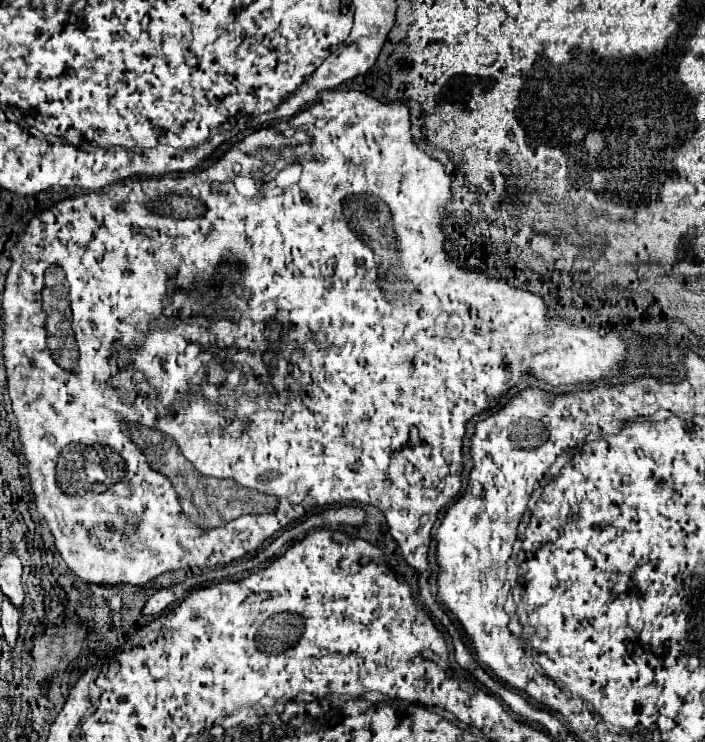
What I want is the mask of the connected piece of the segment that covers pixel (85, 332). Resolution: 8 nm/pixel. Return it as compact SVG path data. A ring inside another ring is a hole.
M325 90L325 92L321 92L321 96L319 96L319 100L317 100L317 102L315 102L315 104L313 104L313 106L309 106L309 108L305 108L305 110L303 110L303 112L299 112L299 116L293 116L293 118L291 118L291 120L281 120L281 124L275 124L275 126L269 126L269 128L263 128L263 130L255 130L255 132L253 132L253 134L249 134L249 136L247 136L247 138L245 138L245 140L243 140L243 142L237 142L237 144L235 144L235 146L233 146L233 148L231 148L231 150L229 150L229 152L227 152L227 154L225 154L225 156L223 156L223 158L221 158L221 160L219 160L219 162L217 162L217 164L213 164L213 166L211 166L211 168L209 168L209 169L207 169L207 174L208 174L208 175L207 175L207 176L205 176L205 172L203 172L203 170L195 170L195 172L201 172L201 174L203 174L203 176L197 176L197 174L195 174L195 180L197 180L197 182L201 182L201 180L203 180L203 188L205 188L205 184L207 184L207 182L208 182L208 183L210 183L210 184L213 184L213 186L212 186L212 187L211 187L211 191L207 191L207 198L201 198L201 200L211 200L211 196L213 196L213 200L215 200L215 196L216 196L216 192L218 192L218 191L219 191L219 190L226 190L226 185L233 185L233 183L234 183L234 185L233 185L233 186L235 186L235 185L236 185L236 184L235 184L235 183L236 183L236 182L235 182L235 181L240 181L240 180L235 180L235 179L239 179L239 178L236 178L236 177L237 177L237 176L247 176L247 174L249 174L249 176L253 176L253 178L255 178L255 180L257 180L257 182L259 182L259 184L263 184L263 182L269 182L269 180L273 180L273 178L275 178L275 174L277 174L277 172L279 172L279 170L281 170L281 168L285 168L285 166L287 166L287 162L289 162L289 164L293 164L293 162L297 162L297 164L301 164L301 166L303 166L303 174L301 174L301 178L299 178L299 182L297 182L297 184L293 184L293 186L289 186L289 188L285 188L285 190L283 190L283 188L273 188L273 190L269 190L269 192L267 192L267 196L259 196L259 198L257 198L257 200L252 200L252 199L246 199L246 198L245 198L245 197L243 197L243 196L240 196L240 198L236 198L236 197L235 197L235 198L234 198L234 197L232 197L232 200L233 200L233 204L237 204L237 206L238 206L238 204L239 204L239 205L240 205L240 204L242 204L242 205L241 205L241 212L242 212L242 211L243 211L243 212L251 212L251 213L252 213L252 214L254 214L254 215L253 215L253 216L254 216L254 217L255 217L255 222L227 222L227 214L203 214L203 216L199 216L199 218L181 218L181 216L177 216L177 218L175 218L175 216L171 216L171 214L161 214L161 212L149 212L149 208L147 208L147 204L149 204L149 202L155 202L155 200L165 200L165 198L167 198L167 196L173 196L173 194L175 194L175 178L171 178L171 176L161 176L161 178L157 178L157 176L151 176L151 178L133 178L133 180L129 180L129 182L125 182L125 184L117 184L117 186L111 186L111 188L107 188L107 190L103 190L103 192L91 192L91 194L85 194L85 196L77 196L77 198L67 198L67 200L61 200L61 202L57 202L57 204L55 204L55 206L51 206L51 208L49 208L49 210L43 210L43 212L41 212L41 214L39 214L39 216L35 216L35 218L33 218L33 220L31 220L31 222L29 222L29 226L27 226L27 228L25 228L25 232L23 232L23 234L21 234L21 238L19 238L19 242L17 242L17 246L15 246L15 248L13 248L13 252L11 252L11 256L13 256L13 264L11 264L11 268L9 268L9 272L7 272L7 280L5 280L5 292L3 292L3 320L5 320L5 334L3 334L3 360L5 360L5 368L7 368L7 384L9 384L9 396L11 396L11 402L13 402L13 412L15 412L15 418L17 418L17 426L19 426L19 438L21 438L21 442L23 442L23 448L25 448L25 458L27 458L27 464L29 464L29 476L31 476L31 480L33 480L33 492L35 492L35 498L37 498L37 500L35 500L35 502L37 502L37 510L39 510L39 512L41 512L41 514L43 514L43 518L45 518L45 520L47 520L47 524L49 524L49 528L51 528L51 534L53 534L53 536L55 536L55 546L57 546L57 550L59 550L59 552L61 552L61 556L63 556L63 560L65 560L65 562L67 562L67 566L69 566L69 568L71 568L71 570L73 570L73 572L75 572L75 574L77 574L77 576L79 576L79 578L83 578L83 580L85 580L85 582L95 582L95 584L101 584L101 582L105 582L105 584L119 584L119 582L125 582L125 584L147 584L147 582L149 582L149 580L153 580L153 578L157 578L157 576L159 576L159 574L163 574L163 572L169 572L169 570L181 570L181 568L191 568L191 566L217 566L217 564L227 564L227 562L233 562L233 560L237 560L237 558L243 558L243 556L247 556L247 554L251 554L251 552L257 552L257 548L259 548L259 546L261 546L261 544L263 544L263 542L265 542L265 540L267 540L267 538L271 538L271 536L273 536L273 534L275 534L275 532L279 532L279 530L283 530L283 528L285 528L285 526L289 526L289 524L291 524L291 522L293 522L293 520L299 520L299 518L301 518L301 516L303 516L303 514L305 514L305 512L307 512L307 510L311 510L311 508L315 508L315 506L329 506L329 504L337 504L337 502L349 502L349 500L355 500L355 502L363 502L363 504L373 504L373 506L377 506L377 508L381 508L381 512L383 512L383 514L385 514L385 518L387 518L387 524L389 524L389 530L391 530L391 536L393 536L393 538L395 538L395 540L397 540L397 544L399 544L399 548L401 548L401 554L403 554L403 558L405 558L405 560L407 560L407 564L409 564L409 566L413 566L413 568L415 568L415 570L419 570L419 572L421 572L421 576L419 576L419 588L421 588L421 602L423 602L423 604L425 604L425 606L427 606L427 608L429 608L429 610L431 610L431 614L435 614L435 616L437 616L437 618L439 618L439 620L441 620L441 624L443 624L443 626L445 626L445 628L447 628L447 630L449 630L449 634L451 634L451 640L453 640L453 646L455 646L455 660L457 660L457 662L459 662L459 664L461 664L461 668L465 668L465 670L469 670L469 672L473 672L473 674L475 674L475 676L477 676L477 680L479 680L479 682L483 682L483 684L485 684L485 686L487 686L487 688L489 688L489 690L491 690L491 692L493 692L493 694L495 694L495 696L499 696L499 698L501 698L501 700L503 700L503 702L505 702L505 704L507 704L507 706L509 706L509 708L511 708L511 710L513 710L513 712L515 712L515 714L519 714L519 716L523 716L523 718L527 718L527 720L531 720L531 722L537 722L537 720L539 720L539 718L541 718L541 714L543 714L543 710L539 710L539 708L537 708L537 706L533 706L533 704L531 704L531 702L529 702L529 700L525 700L525 698L523 698L523 696L521 696L521 694L519 694L519 692L515 692L515 694L513 694L513 690L511 690L511 688L507 688L507 686L503 686L503 684L501 684L501 682L495 682L495 680L493 680L493 678L491 678L491 676L489 676L489 674L487 674L487 672L485 672L485 670L483 670L483 668L481 668L481 666L479 666L479 664L477 664L477 662L475 662L475 658L473 658L473 654L471 654L471 652L469 652L469 650L467 650L467 646L465 646L465 644L463 644L463 640L461 640L461 634L459 634L459 630L457 630L457 628L455 628L455 626L453 626L453 622L451 622L451 620L449 620L449 616L447 616L447 614L445 614L445 612L443 612L443 610L442 610L442 609L441 609L441 606L440 606L440 605L439 605L439 604L437 604L437 600L435 600L435 598L433 598L433 594L431 594L431 588L429 588L429 576L431 576L431 572L429 572L429 570L431 570L431 566L429 566L429 562L427 562L427 550L429 550L429 544L431 544L431 528L433 528L433 524L435 524L435 520L437 520L437 516L439 516L439 512L441 512L441 508L443 508L443 506L447 506L447 504L449 504L449 502L451 502L451 500L453 500L453 498L455 498L455 494L457 494L457 492L459 492L459 490L461 490L461 474L463 474L463 472L461 472L461 470L463 470L463 436L465 436L465 426L467 426L467 422L469 422L469 420L471 420L471 418L473 418L473 416L475 416L475 414L481 414L481 412L483 412L483 410L487 410L487 408L491 408L491 404L493 404L493 402L495 402L495 400L499 400L499 398L501 398L501 396L503 396L503 394L509 394L509 390L511 390L511 388L517 388L517 386L519 386L519 384L521 384L521 382L523 382L523 380L525 380L525 378L527 378L527 376L533 376L533 378L535 378L535 380L539 380L539 382L545 382L545 384L551 384L551 386L561 386L561 384L583 384L583 382L597 382L597 380L613 380L613 378L617 378L617 376L619 376L619 374L623 374L623 362L625 362L625 358L627 358L627 342L625 342L625 340L623 340L623 338L621 338L621 336L617 336L617 334L615 334L615 332L603 332L603 331L598 331L598 332L597 332L597 331L595 331L595 330L591 330L591 328L585 328L585 326L573 326L573 324L567 324L567 322L563 322L563 320L559 320L559 318L553 318L553 316L551 316L551 314L549 314L549 310L547 310L547 306L545 306L545 302L543 302L543 300L541 300L541 298L539 298L539 296L537 296L537 294L533 294L533 292L527 292L527 290L521 290L521 288L513 288L513 286L509 286L509 284L507 284L507 282L505 282L505 280L503 280L503 278L495 278L495 276L489 276L489 274L485 274L485 272L481 272L481 270L463 270L463 268L461 268L461 266L457 266L457 264L453 264L453 260L449 260L449 256L447 256L447 254L445 254L445 250L443 250L443 240L445 240L445 234L443 234L443 230L441 230L441 226L439 226L439 224L441 224L441 222L443 222L443 214L441 214L441 212L439 212L439 208L441 208L441 206L447 206L447 204L451 204L451 202L453 202L453 200L451 200L451 178L449 178L449 176L447 176L447 174L445 174L445 170L443 170L443 164L441 164L441 162L437 162L437 160L433 160L433 158L429 158L429 156L427 156L427 154L425 154L425 152L423 152L423 150L421 150L421 148L419 148L419 146L415 146L415 142L413 142L413 140L411 140L411 130L409 130L409 128L411 128L411 122L409 122L409 110L407 110L407 108L405 108L405 106L403 106L403 104L397 104L397 102L395 102L395 104L381 104L381 102L379 102L379 100L375 100L375 98L371 98L371 96L367 96L367 94L363 94L363 92L355 92L355 90ZM313 118L327 118L327 122L325 122L325 124L315 124L315 122L313 122ZM221 261L225 261L225 262L226 262L226 263L227 263L227 264L228 264L228 268L229 268L229 270L230 270L230 272L231 272L231 274L241 274L241 276L243 276L243 286L245 286L245 292L237 292L237 298L241 298L241 300L243 300L243 302L247 302L247 304L249 304L249 311L246 311L246 312L240 312L240 314L239 314L239 318L240 318L240 319L239 319L239 334L235 334L235 338L223 338L223 340L221 340L221 342L219 342L219 352L221 352L221 356L229 356L229 350L249 350L249 352L251 352L251 350L255 350L255 354L249 354L249 358L247 358L247 362L245 362L245 364L243 364L243 366L241 366L241 380L239 380L239 386L241 386L241 388L245 388L245 384L247 384L247 380L249 380L249 378L255 378L255 376L259 376L259 372L257 372L257 370L255 370L255 362L257 362L257 360L259 360L259 358L263 358L263 354L265 354L265 352L267 352L267 350L269 350L269 349L270 349L270 346L271 346L271 344L273 344L273 342L275 342L275 343L277 343L277 344L281 344L281 342L284 342L284 343L286 343L286 344L288 344L288 345L286 345L286 347L285 347L285 348L284 348L284 349L282 349L282 350L281 350L281 352L282 352L282 353L284 353L284 356L285 356L285 357L284 357L284 358L285 358L285 359L286 359L286 360L287 360L287 361L288 361L288 362L287 362L287 364L288 364L288 368L287 368L287 370L289 370L289 376L287 376L287 380L295 380L295 382L285 382L285 392L287 392L287 400L289 400L289 402L287 402L287 406L283 406L283 404L281 404L281 400L279 400L279 394L271 394L271 396L269 396L269 398L267 398L267 402L269 402L269 408L267 408L267 410L259 410L259 412L257 412L257 414L249 414L249 416L247 416L247 418L245 418L245 420L241 420L241 418L237 418L237 416L231 416L231 418L229 418L229 420L227 420L227 416L225 416L225 412L223 412L223 408L221 408L221 404L219 404L219 400L211 400L211 398L207 398L207 396L205 396L205 390L203 390L203 386L201 386L201 388L197 388L197 390L191 390L191 392L189 392L189 396L191 396L191 404L189 404L189 406L183 406L183 404L179 404L179 406L177 406L177 408L175 408L175 410L173 410L173 414L171 414L171 410L167 410L167 408L163 408L163 416L159 416L159 408L157 408L157 405L156 405L156 404L155 404L155 400L153 400L153 398L147 398L147 396L145 396L145 394L143 394L143 392L141 392L141 388L139 388L139 386L135 386L135 388L133 388L133 390L129 390L129 388L123 388L123 386L119 386L119 382L111 382L111 380L113 380L113 378L115 378L115 376L117 376L117 374L119 374L119 372L121 372L121 370L123 370L123 366L119 366L119 360L117 360L117 356L113 356L113 354L115 354L115 350L117 350L117 348L129 348L129 350L139 350L139 348L141 348L141 346L143 346L143 344L145 344L145 346L143 346L143 348L141 348L141 350L139 350L139 352L137 352L137 354L135 354L135 356L133 356L133 366L135 366L135 368L137 368L137 370L139 370L139 372L141 372L141 374L143 374L143 376L145 376L145 380L147 380L147 382L149 382L149 384L151 384L151 386L153 386L153 388L155 388L155 390L157 390L157 392L159 392L159 398L161 398L161 402L165 402L165 406L175 406L175 404L177 404L177 402L181 402L181 398L183 398L183 396L185 396L185 390L189 390L189 386L199 386L199 384L193 384L193 382L191 382L191 378L195 378L195 376L197 376L197 370L199 370L199 368L203 368L203 366L209 366L209 364L211 364L211 362L213 362L213 354L217 354L217 346L215 346L215 338L213 338L213 336L211 336L211 334L209 334L209 330L207 330L207 328L199 328L199 326L189 326L189 324L187 324L187 322L185 322L185 320L181 320L181 318L179 318L179 316L175 316L175 318L167 318L167 316L158 316L158 315L159 315L159 314L160 314L160 313L161 313L161 311L162 311L162 310L163 310L163 308L165 308L165 307L166 307L166 306L167 306L167 305L168 305L168 304L169 304L169 302L170 302L170 301L169 301L169 300L167 300L167 299L168 299L168 297L169 297L169 295L170 295L170 294L171 294L171 292L173 292L173 286L174 286L174 282L180 282L180 286L181 286L181 283L182 283L182 288L184 288L184 289L185 289L185 288L189 288L189 287L190 287L190 286L191 286L191 285L192 285L192 284L193 284L193 283L194 283L194 282L195 282L195 281L196 281L196 282L198 282L198 281L202 281L202 280L204 280L204 281L209 281L209 280L210 280L210 279L211 279L211 278L212 278L212 276L213 276L213 272L214 272L214 271L215 271L215 268L217 268L217 264L219 264L219 262L221 262ZM53 264L55 264L55 266L59 266L59 268L63 268L63 272L65 272L65 276L67 276L67 282L69 282L69 300L71 300L71 310L73 310L73 332L75 332L75 340L77 340L77 346L79 346L79 348L77 348L77 346L75 346L75 340L73 340L73 342L63 342L63 340L59 340L59 342L57 342L57 340L55 340L55 344L57 344L57 348L55 348L55 350L53 350L53 356L55 356L55 360L53 360L53 356L51 356L51 350L49 350L49 348L47 348L47 344L45 344L45 318L47 318L47 316L45 316L45 312L43 312L43 308L41 308L41 290L43 290L43 286L45 286L45 284L43 284L43 278L45 278L45 272L47 272L47 268L49 268L49 266L53 266ZM279 310L287 310L287 312L289 312L289 322L291 322L291 328L287 328L287 330L283 330L283 328L281 328L281 324L279 324L279 322L277 322L277 318L275 318L275 316L277 316L277 312L279 312ZM150 315L154 315L154 316L157 316L157 318L151 318L151 326L153 326L153 328L151 328L151 330L149 330L149 328L148 328L148 327L147 327L147 326L148 326L148 322L147 322L147 321L148 321L148 317L149 317L149 316L150 316ZM193 334L195 334L195 336L203 336L203 338L201 338L201 340L199 340L199 342L193 342L193 344L189 344L189 342L187 342L187 340L185 340L185 336L193 336ZM143 426L147 426L147 428L149 428L149 427L153 427L153 426L157 426L157 430L159 430L159 432L161 432L161 434L167 434L167 436L169 436L169 438L171 438L171 440L173 440L173 442L175 442L175 446L177 446L177 448L185 448L185 450L189 450L189 460L185 460L185 462L179 462L179 468L181 468L181 470L179 470L179 468L177 468L177 472L175 472L175 470L173 470L173 474L169 474L169 472L165 472L165 470L149 470L149 464L147 464L147 460L143 460L143 458L145 458L145 456L147 456L147 454L145 454L145 450L143 450L143 448L141 448L141 430L143 430ZM209 480L229 480L229 482L231 482L231 484L233 484L233 486L229 486L229 488L223 488L223 486L221 486L221 488L219 488L219 486L209 486L209 484L211 484L211 482L209 482ZM243 488L249 488L249 490L257 490L257 492L259 492L259 494L265 494L265 496L273 496L273 498L275 498L275 500L269 500L269 502L267 502L267 504L265 504L265 506L263 506L263 512L247 512L247 500L243 500L243 494L245 494L245 492L243 492Z

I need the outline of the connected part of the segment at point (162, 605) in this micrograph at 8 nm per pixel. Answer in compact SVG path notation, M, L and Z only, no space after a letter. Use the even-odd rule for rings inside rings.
M163 588L163 590L159 590L159 592L155 592L149 600L147 600L147 604L143 606L143 614L145 616L153 616L153 614L161 614L171 602L175 600L175 596L173 596L173 592L169 590L169 588Z

